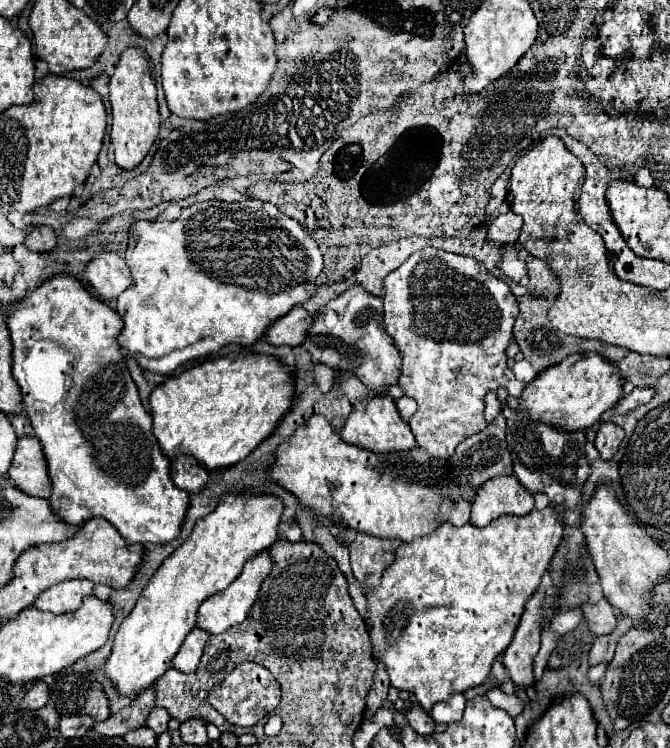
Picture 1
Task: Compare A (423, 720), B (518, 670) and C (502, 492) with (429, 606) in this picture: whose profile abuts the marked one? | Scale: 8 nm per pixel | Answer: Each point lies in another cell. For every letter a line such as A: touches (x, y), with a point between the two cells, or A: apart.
A: touches (423, 708)
B: touches (522, 613)
C: touches (499, 516)

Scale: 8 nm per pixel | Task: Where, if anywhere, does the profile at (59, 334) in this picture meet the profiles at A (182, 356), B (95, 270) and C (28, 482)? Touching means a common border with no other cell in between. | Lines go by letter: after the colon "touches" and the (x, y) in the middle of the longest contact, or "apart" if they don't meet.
A: touches (120, 330)
B: touches (95, 296)
C: touches (45, 464)

